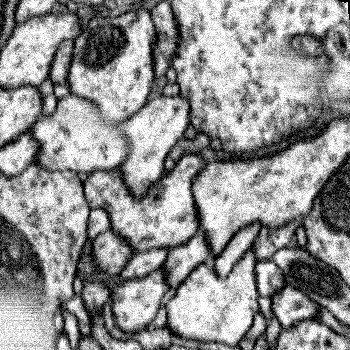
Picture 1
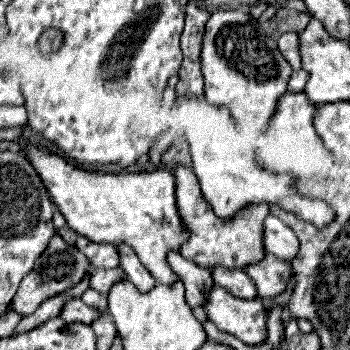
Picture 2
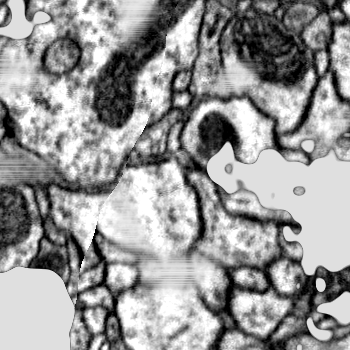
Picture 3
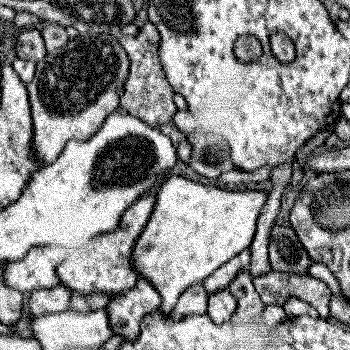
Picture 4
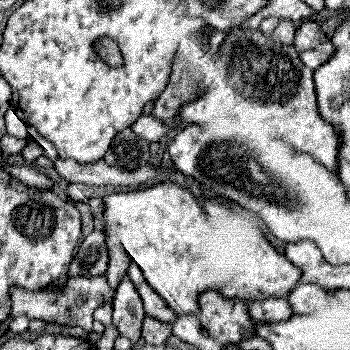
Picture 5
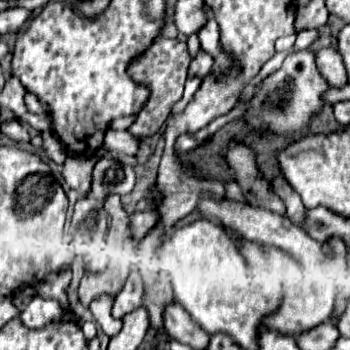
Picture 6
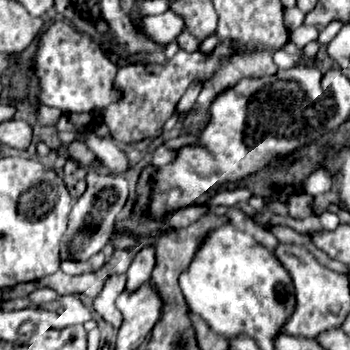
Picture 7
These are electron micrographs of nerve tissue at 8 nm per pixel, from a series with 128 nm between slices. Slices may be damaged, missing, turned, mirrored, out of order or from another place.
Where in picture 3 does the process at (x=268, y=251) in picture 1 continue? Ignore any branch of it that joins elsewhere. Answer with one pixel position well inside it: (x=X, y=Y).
(x=110, y=254)

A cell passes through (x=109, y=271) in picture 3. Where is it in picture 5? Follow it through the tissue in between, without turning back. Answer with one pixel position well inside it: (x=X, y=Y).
(x=155, y=334)

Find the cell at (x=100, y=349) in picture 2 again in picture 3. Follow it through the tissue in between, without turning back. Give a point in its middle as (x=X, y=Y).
(x=95, y=318)

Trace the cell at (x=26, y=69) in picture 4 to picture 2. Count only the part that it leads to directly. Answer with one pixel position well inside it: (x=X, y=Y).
(x=298, y=83)

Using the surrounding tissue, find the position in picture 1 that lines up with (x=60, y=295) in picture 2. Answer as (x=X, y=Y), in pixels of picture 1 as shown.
(x=296, y=293)

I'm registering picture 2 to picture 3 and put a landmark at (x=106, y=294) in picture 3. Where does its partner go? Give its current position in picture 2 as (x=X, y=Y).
(x=107, y=309)

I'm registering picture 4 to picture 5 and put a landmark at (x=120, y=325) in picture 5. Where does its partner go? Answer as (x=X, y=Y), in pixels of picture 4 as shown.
(x=243, y=309)

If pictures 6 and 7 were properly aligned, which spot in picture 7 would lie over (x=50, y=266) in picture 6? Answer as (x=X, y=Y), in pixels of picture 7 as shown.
(x=34, y=278)

